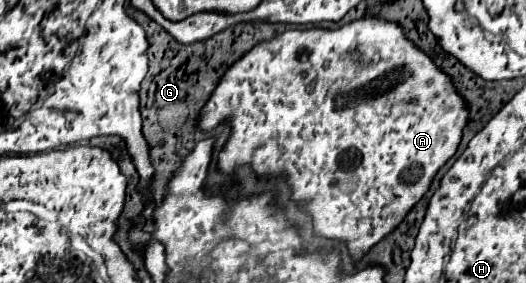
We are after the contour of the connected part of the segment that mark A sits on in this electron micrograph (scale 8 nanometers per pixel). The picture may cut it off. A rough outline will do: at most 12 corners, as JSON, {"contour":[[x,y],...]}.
{"contour":[[397,21],[261,41],[199,131],[361,261],[469,105]]}

